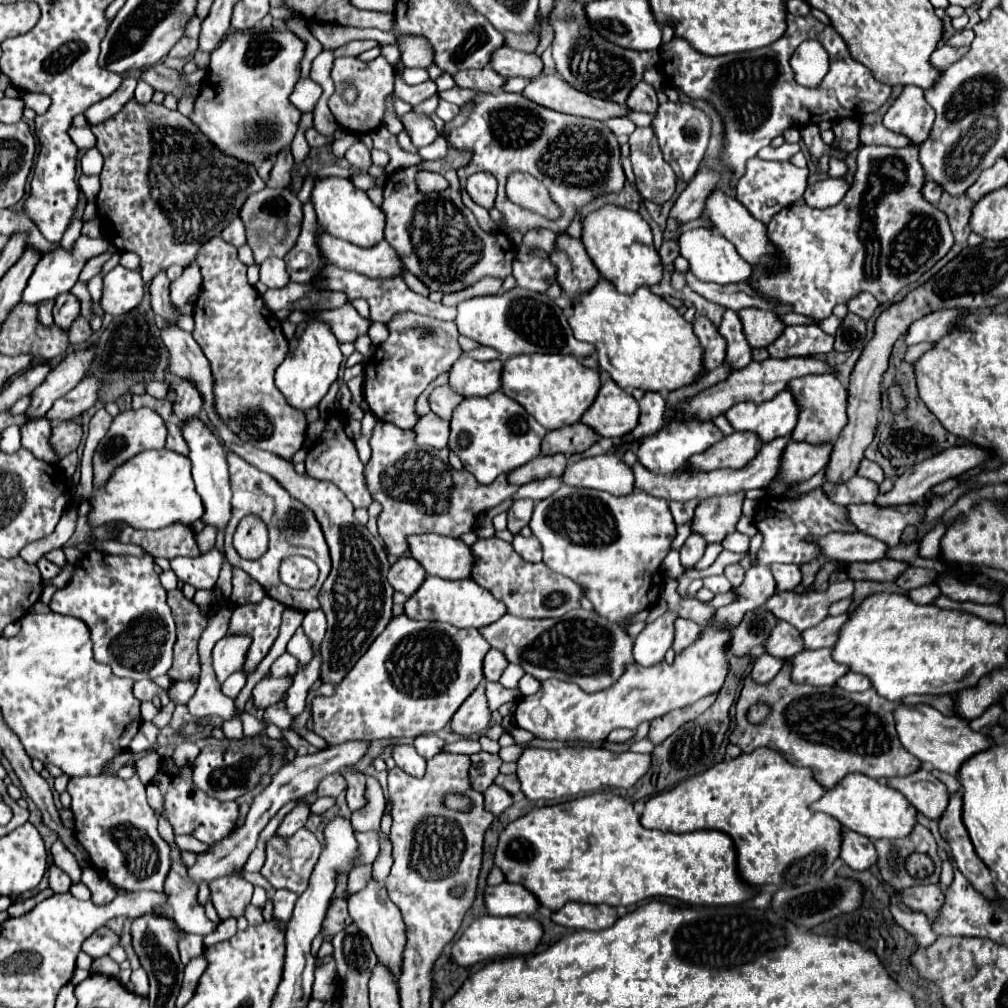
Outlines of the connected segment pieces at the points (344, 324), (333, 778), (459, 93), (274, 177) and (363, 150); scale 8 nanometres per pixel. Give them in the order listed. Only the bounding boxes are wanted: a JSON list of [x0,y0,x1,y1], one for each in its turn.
[[318,304,370,342],[318,772,346,796],[440,86,476,106],[266,146,294,188],[346,140,372,170]]

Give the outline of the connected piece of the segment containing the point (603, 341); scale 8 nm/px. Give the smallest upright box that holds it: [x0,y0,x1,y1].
[568,280,706,394]

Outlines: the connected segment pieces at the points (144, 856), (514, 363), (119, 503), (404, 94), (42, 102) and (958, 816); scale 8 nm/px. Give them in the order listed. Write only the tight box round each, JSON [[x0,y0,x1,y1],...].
[[68,776,170,892],[502,354,600,430],[90,448,204,530],[394,60,436,106],[22,93,51,115],[938,794,998,898]]

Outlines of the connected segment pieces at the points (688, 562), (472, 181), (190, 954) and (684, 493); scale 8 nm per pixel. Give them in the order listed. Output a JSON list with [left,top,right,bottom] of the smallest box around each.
[[680,532,706,568],[466,172,496,210],[178,934,204,966],[632,438,792,500]]

